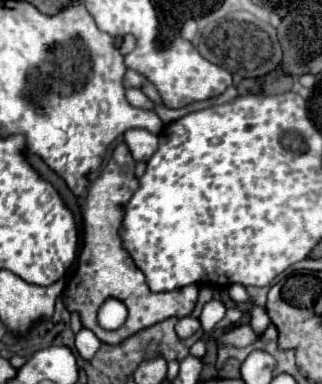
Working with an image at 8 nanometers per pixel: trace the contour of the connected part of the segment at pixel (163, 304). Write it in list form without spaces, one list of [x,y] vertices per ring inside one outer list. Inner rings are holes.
[[[118,143],[108,165],[100,173],[96,181],[92,181],[88,189],[88,197],[80,201],[82,205],[82,217],[84,217],[84,245],[78,257],[78,269],[76,277],[68,285],[68,291],[64,291],[64,305],[68,311],[76,311],[82,319],[82,325],[96,333],[96,337],[102,343],[118,345],[132,333],[150,327],[158,321],[164,321],[168,317],[188,317],[196,305],[198,299],[198,287],[186,285],[184,289],[154,293],[150,291],[144,273],[134,265],[126,249],[122,247],[122,239],[118,229],[122,227],[124,207],[130,201],[132,193],[138,189],[138,177],[134,175],[134,157],[130,155],[126,143]],[[106,299],[118,299],[128,309],[126,323],[116,331],[106,331],[98,325],[98,309]]]

